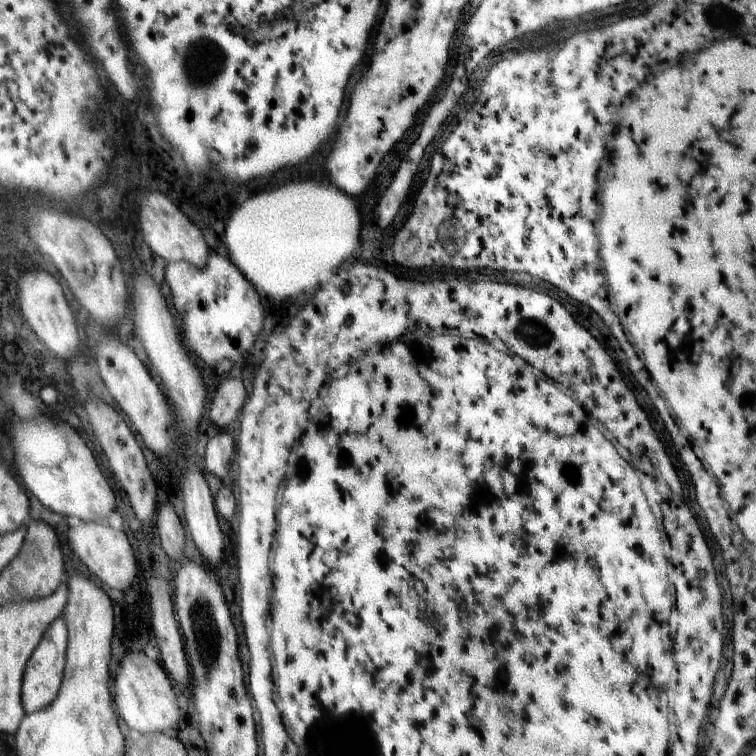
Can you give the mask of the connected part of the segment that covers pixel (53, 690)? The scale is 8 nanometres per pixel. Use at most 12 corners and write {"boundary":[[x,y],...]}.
{"boundary":[[62,616],[42,635],[22,677],[22,706],[48,708],[60,690],[68,630]]}

